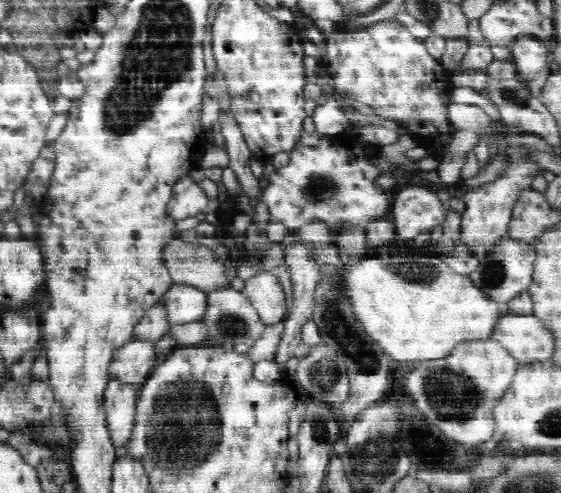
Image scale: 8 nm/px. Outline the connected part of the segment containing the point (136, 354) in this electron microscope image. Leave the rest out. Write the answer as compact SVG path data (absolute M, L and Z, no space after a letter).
M132 338L116 348L108 363L109 381L124 384L143 384L156 363L154 346Z

